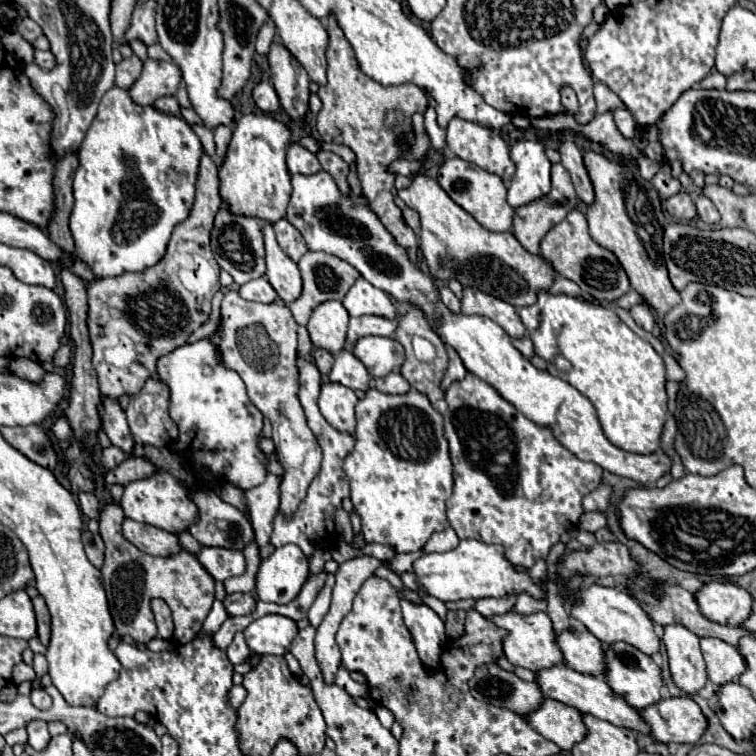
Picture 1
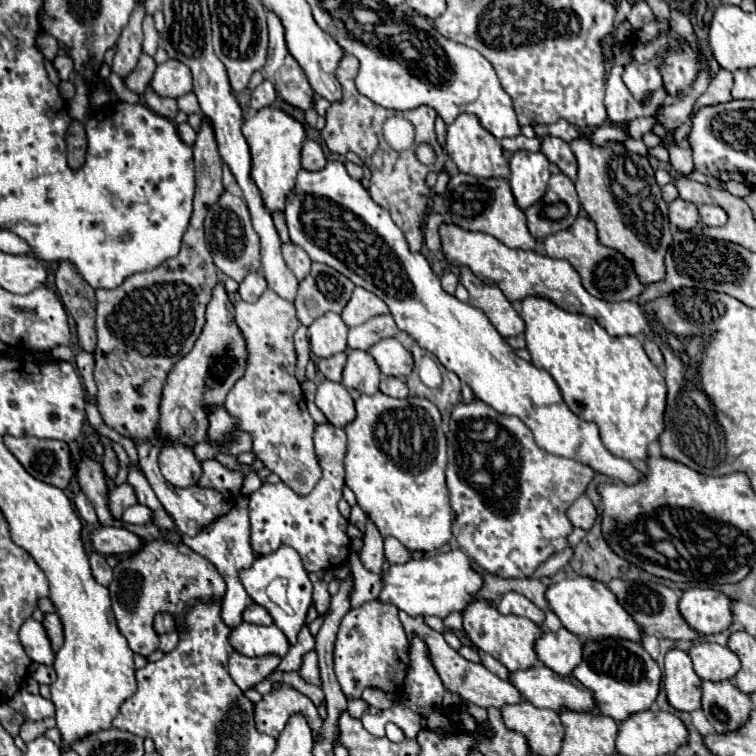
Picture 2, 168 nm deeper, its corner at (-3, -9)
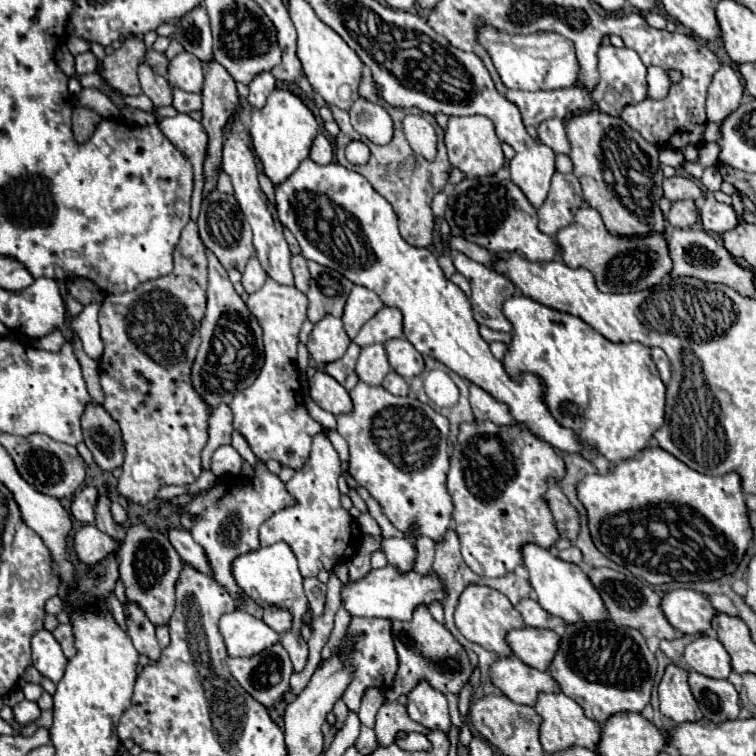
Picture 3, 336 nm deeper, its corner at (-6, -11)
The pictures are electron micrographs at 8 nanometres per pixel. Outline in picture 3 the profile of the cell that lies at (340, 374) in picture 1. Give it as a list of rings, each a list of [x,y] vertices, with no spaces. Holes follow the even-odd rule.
[[[371,344],[361,350],[361,356],[357,360],[357,374],[363,382],[379,386],[383,382],[383,376],[391,370],[385,344]]]

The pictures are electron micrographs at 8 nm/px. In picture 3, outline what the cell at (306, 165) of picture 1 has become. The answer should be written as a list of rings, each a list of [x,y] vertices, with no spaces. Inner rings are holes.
[[[317,134],[317,138],[313,140],[311,158],[317,164],[329,164],[329,162],[333,162],[333,146],[331,146],[331,142],[323,134]]]

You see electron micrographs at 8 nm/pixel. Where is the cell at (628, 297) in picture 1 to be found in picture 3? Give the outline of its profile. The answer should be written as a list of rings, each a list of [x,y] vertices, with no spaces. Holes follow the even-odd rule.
[[[677,228],[677,230],[673,230],[669,236],[669,252],[673,258],[671,276],[693,276],[693,278],[707,280],[707,282],[727,284],[743,296],[755,294],[755,286],[753,286],[755,274],[751,270],[741,268],[733,260],[733,256],[725,250],[725,246],[721,242],[717,242],[715,238],[711,238],[705,230],[699,230],[699,228],[687,228],[687,230]]]

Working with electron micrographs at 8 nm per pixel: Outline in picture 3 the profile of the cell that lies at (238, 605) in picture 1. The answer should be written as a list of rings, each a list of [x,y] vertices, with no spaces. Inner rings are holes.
[[[267,606],[265,610],[263,610],[263,622],[265,624],[269,624],[275,632],[279,632],[279,634],[283,634],[283,632],[287,632],[287,630],[291,630],[291,626],[293,626],[293,616],[291,616],[291,612],[289,610],[285,610],[285,608],[279,608],[279,606]]]

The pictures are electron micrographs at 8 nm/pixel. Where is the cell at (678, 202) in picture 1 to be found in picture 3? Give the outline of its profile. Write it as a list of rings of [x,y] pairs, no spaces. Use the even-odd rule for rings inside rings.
[[[679,200],[671,204],[671,210],[667,214],[667,222],[673,228],[691,228],[699,222],[699,210],[693,200]]]

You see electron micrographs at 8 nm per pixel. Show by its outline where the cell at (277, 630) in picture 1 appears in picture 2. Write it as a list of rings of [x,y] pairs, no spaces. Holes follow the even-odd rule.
[[[242,622],[240,626],[236,626],[236,630],[230,632],[230,644],[244,656],[272,654],[284,658],[290,648],[288,638],[276,624],[258,626],[248,622]]]

